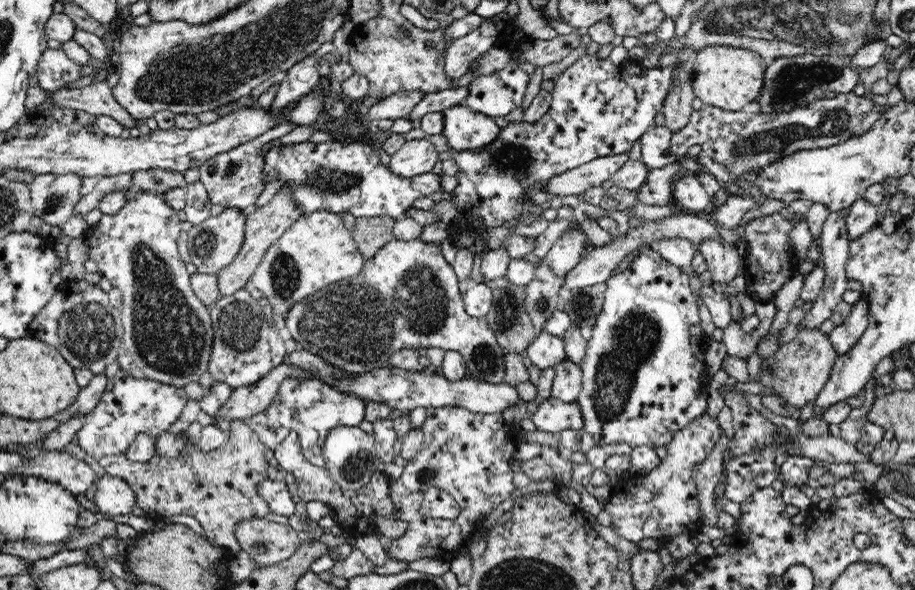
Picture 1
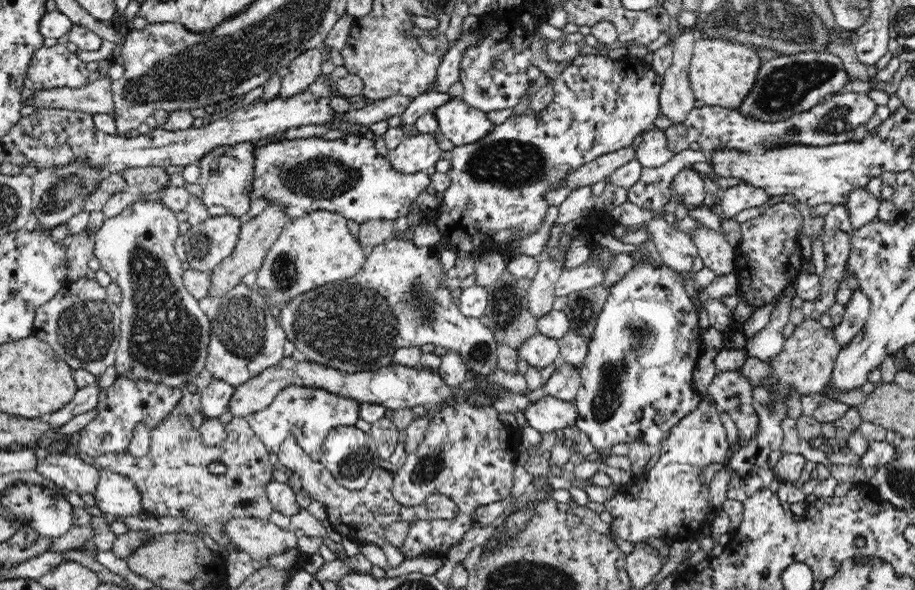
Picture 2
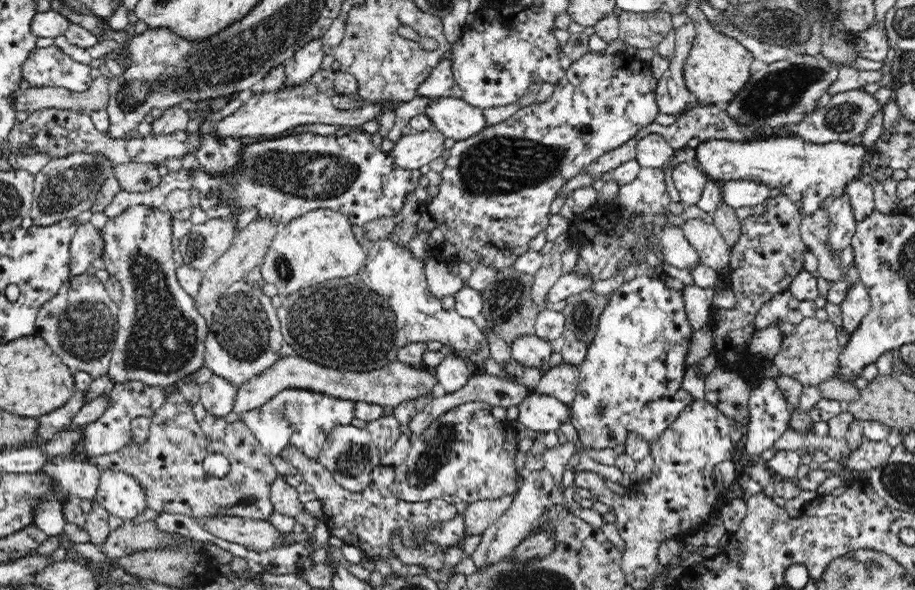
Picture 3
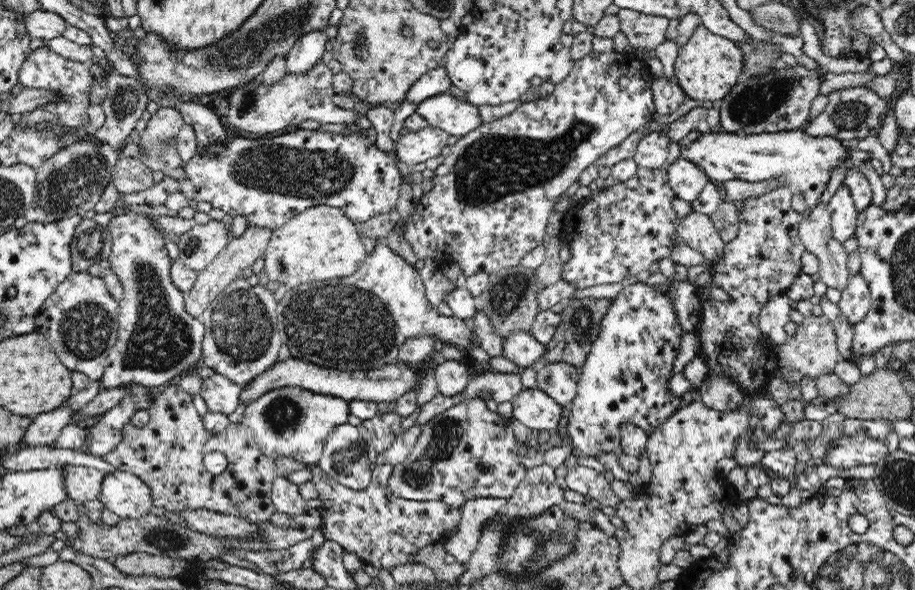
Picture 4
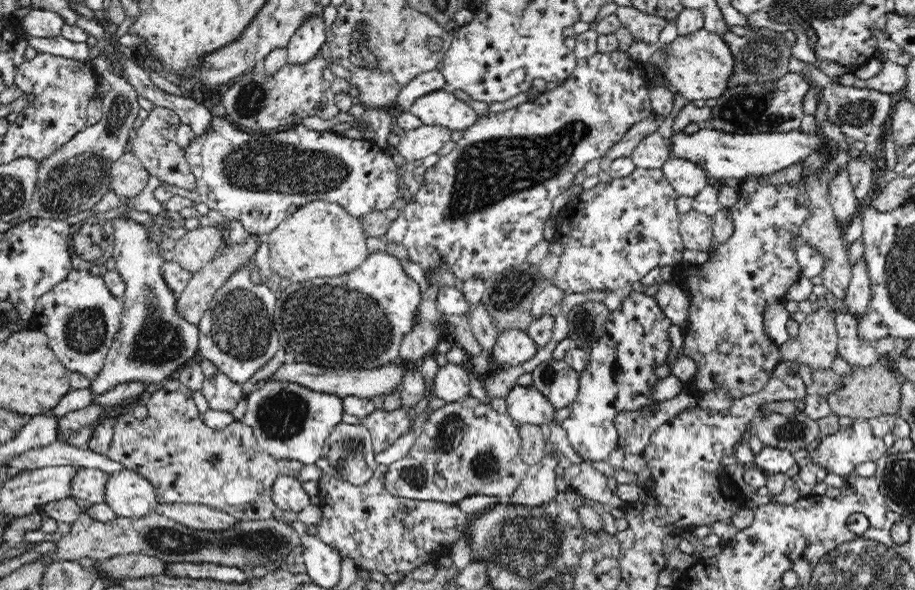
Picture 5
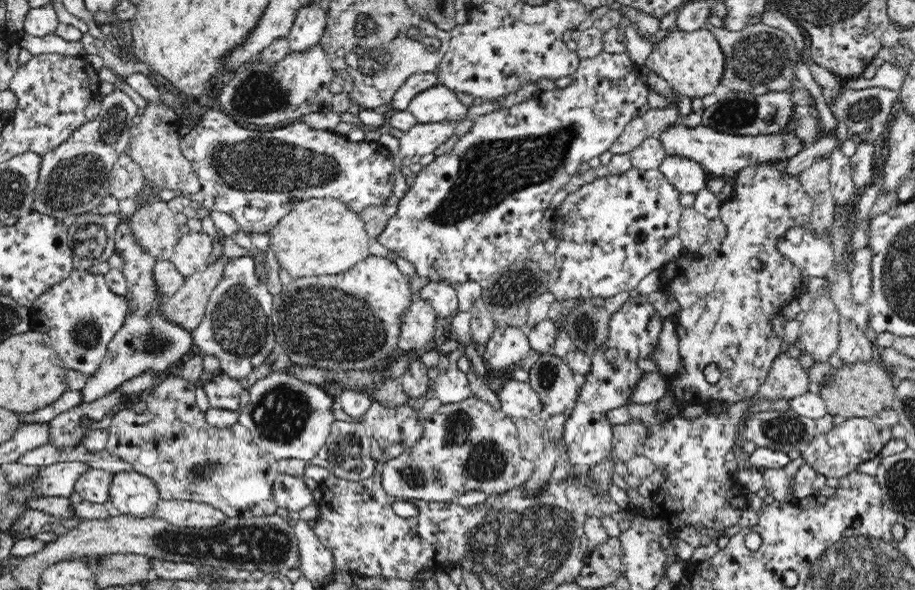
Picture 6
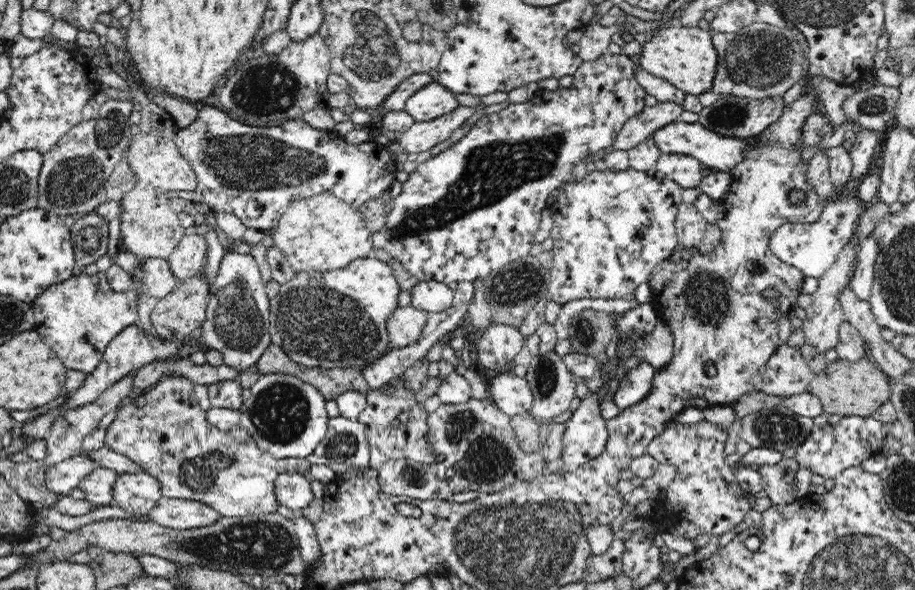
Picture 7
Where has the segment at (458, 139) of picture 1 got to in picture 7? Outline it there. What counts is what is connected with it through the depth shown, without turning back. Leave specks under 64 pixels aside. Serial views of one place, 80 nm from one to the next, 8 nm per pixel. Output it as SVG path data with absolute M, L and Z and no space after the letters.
M433 80L406 100L405 111L415 121L422 122L448 114L458 104L451 90Z

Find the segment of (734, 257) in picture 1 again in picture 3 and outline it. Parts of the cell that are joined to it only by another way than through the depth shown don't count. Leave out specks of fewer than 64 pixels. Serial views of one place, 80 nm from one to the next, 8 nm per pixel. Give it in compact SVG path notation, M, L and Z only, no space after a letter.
M692 218L680 226L684 237L697 250L699 262L716 272L723 272L730 260L730 245L711 222Z

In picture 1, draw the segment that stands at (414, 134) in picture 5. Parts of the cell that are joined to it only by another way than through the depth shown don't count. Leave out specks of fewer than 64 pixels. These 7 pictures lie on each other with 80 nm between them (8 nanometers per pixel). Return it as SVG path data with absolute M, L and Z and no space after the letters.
M425 136L403 140L402 149L392 155L389 168L400 177L411 178L431 172L438 161L440 153L436 151L430 137Z

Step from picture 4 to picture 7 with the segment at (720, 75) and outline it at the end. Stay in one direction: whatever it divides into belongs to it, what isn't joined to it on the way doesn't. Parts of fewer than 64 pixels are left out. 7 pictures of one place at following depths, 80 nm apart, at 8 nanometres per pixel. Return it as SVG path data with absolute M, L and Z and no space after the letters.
M677 23L654 31L656 34L642 44L638 65L646 72L671 82L685 94L699 95L710 91L718 62L716 47L712 43L710 33L698 26L688 27Z

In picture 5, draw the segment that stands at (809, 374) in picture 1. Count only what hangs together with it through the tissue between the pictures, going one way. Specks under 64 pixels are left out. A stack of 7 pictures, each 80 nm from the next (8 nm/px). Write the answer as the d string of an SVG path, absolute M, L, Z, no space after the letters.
M820 307L799 324L798 336L779 345L782 359L807 364L812 371L830 368L838 355L836 311Z

